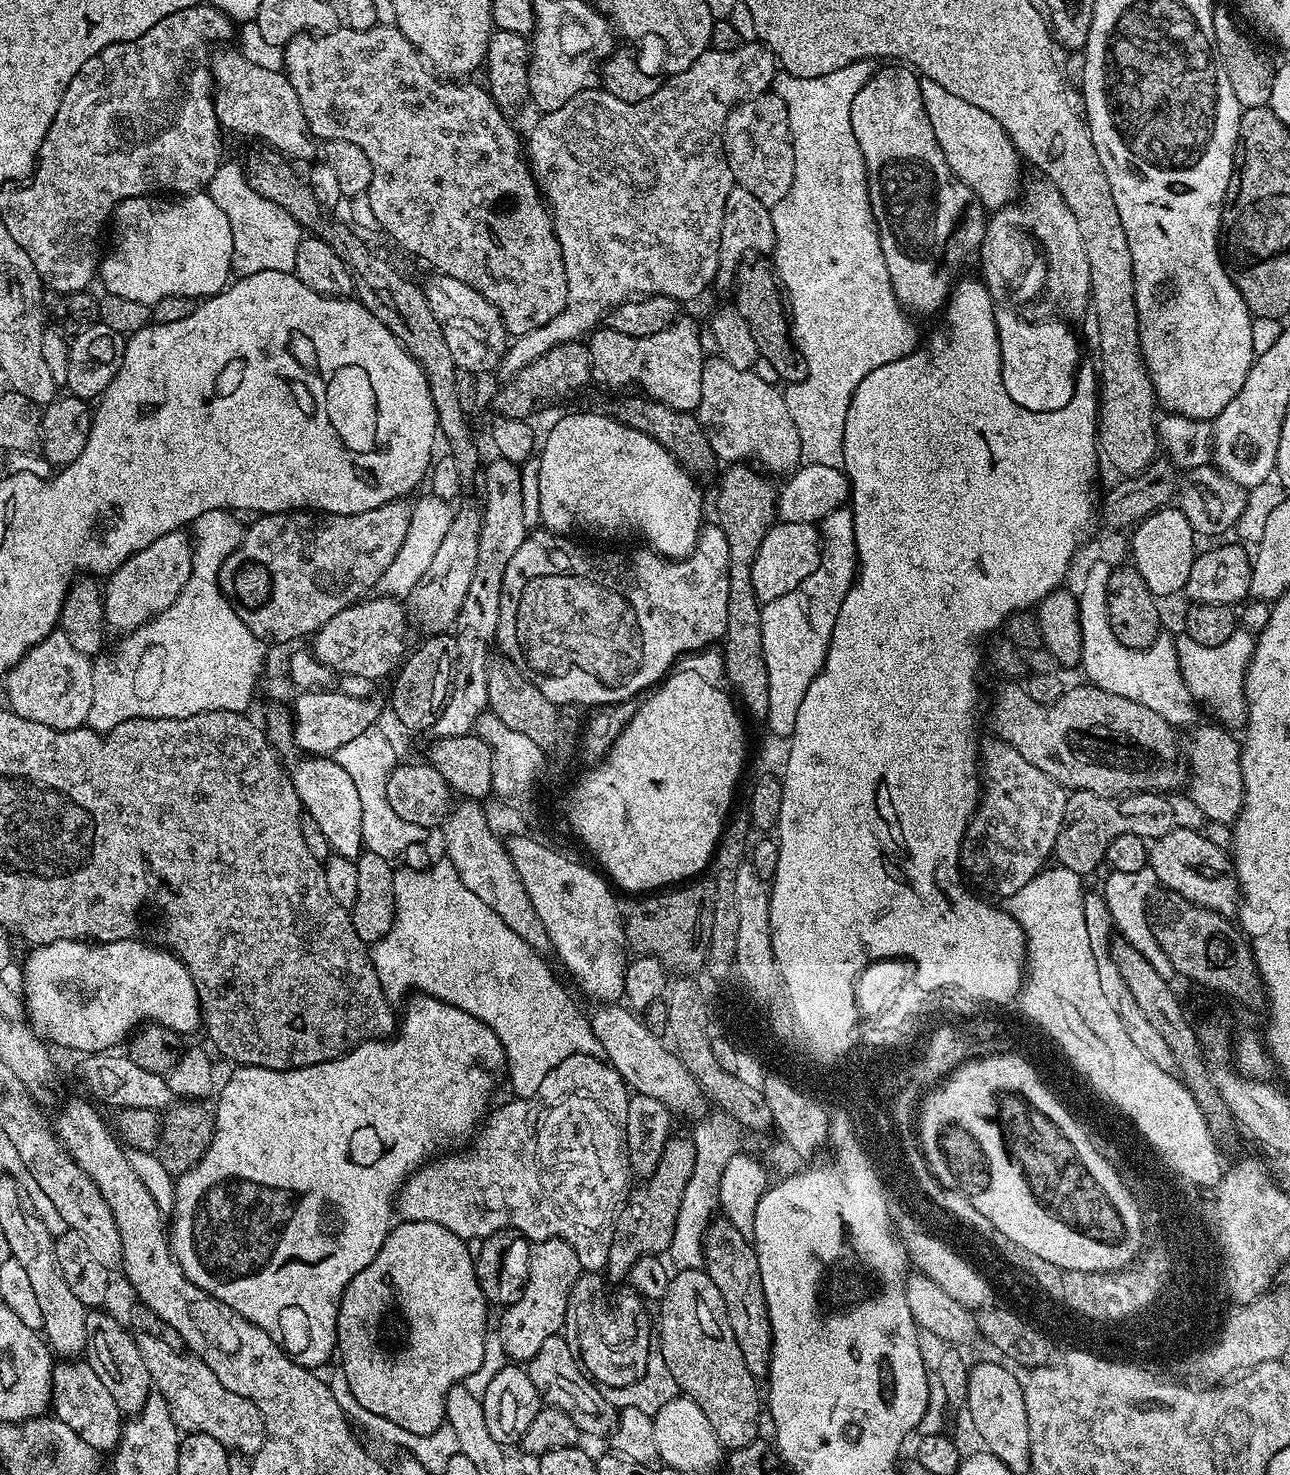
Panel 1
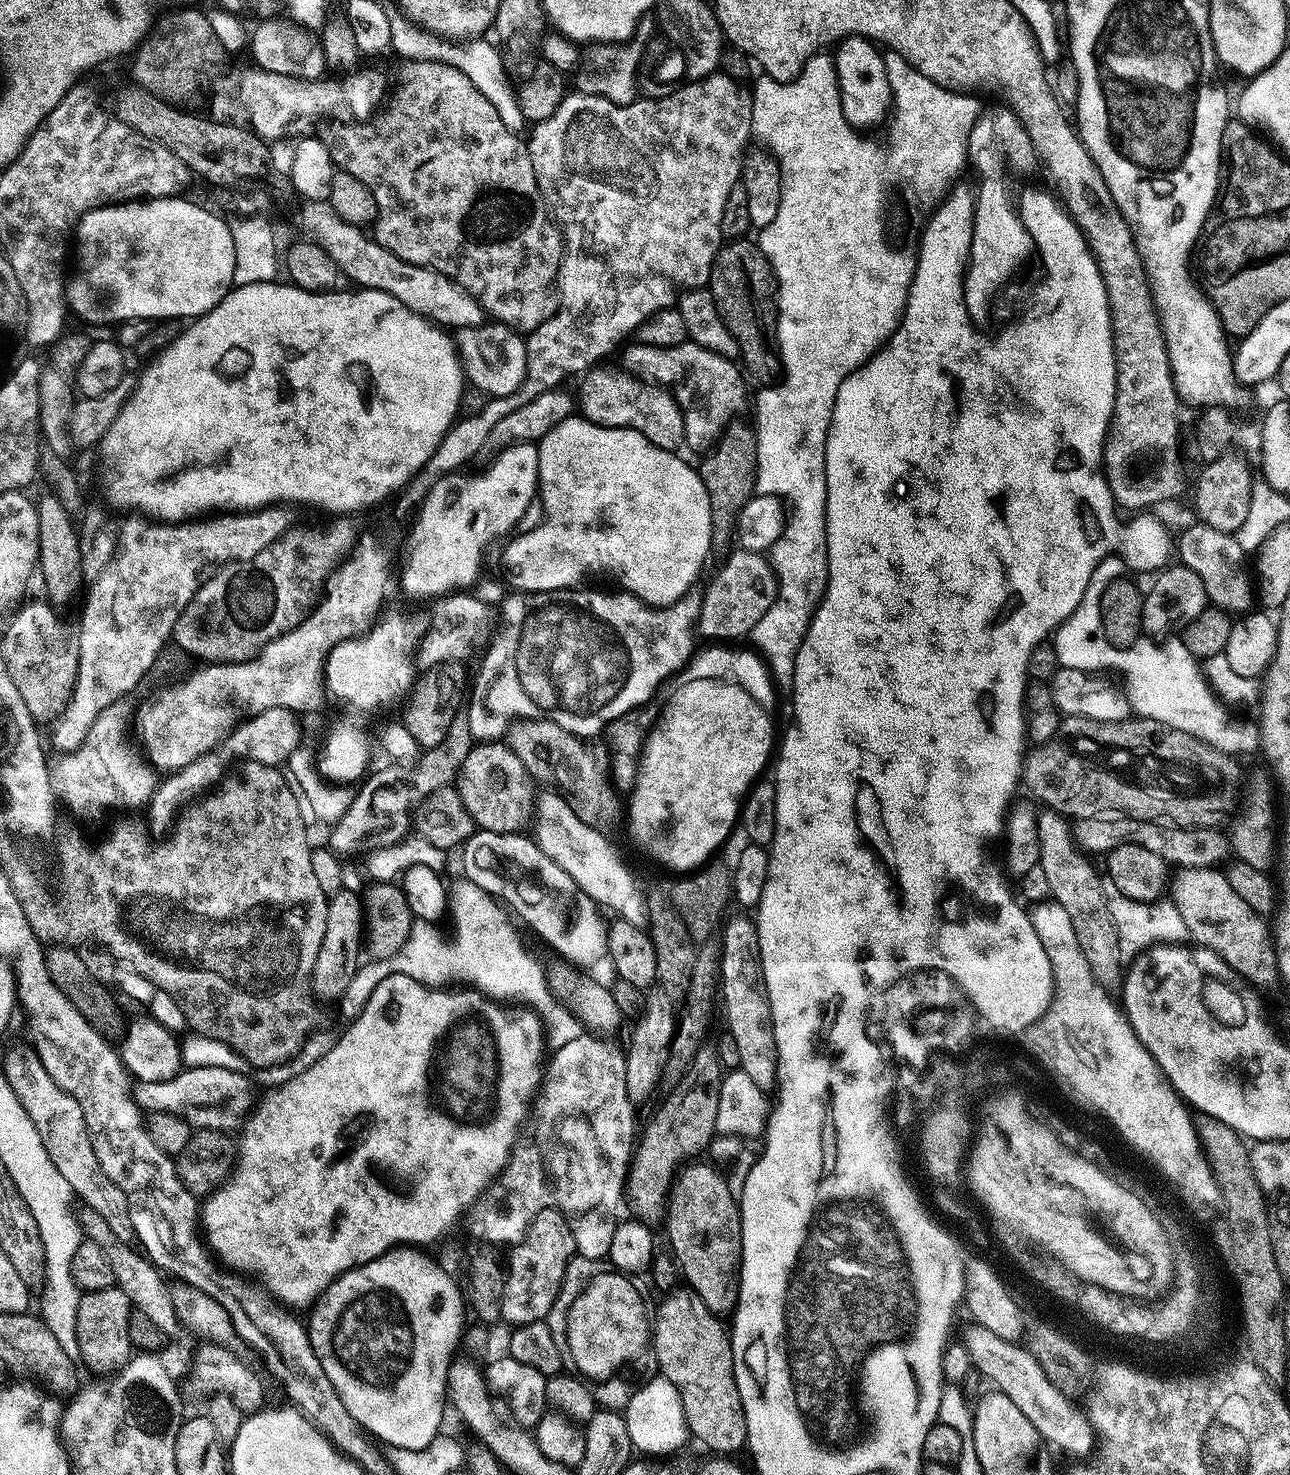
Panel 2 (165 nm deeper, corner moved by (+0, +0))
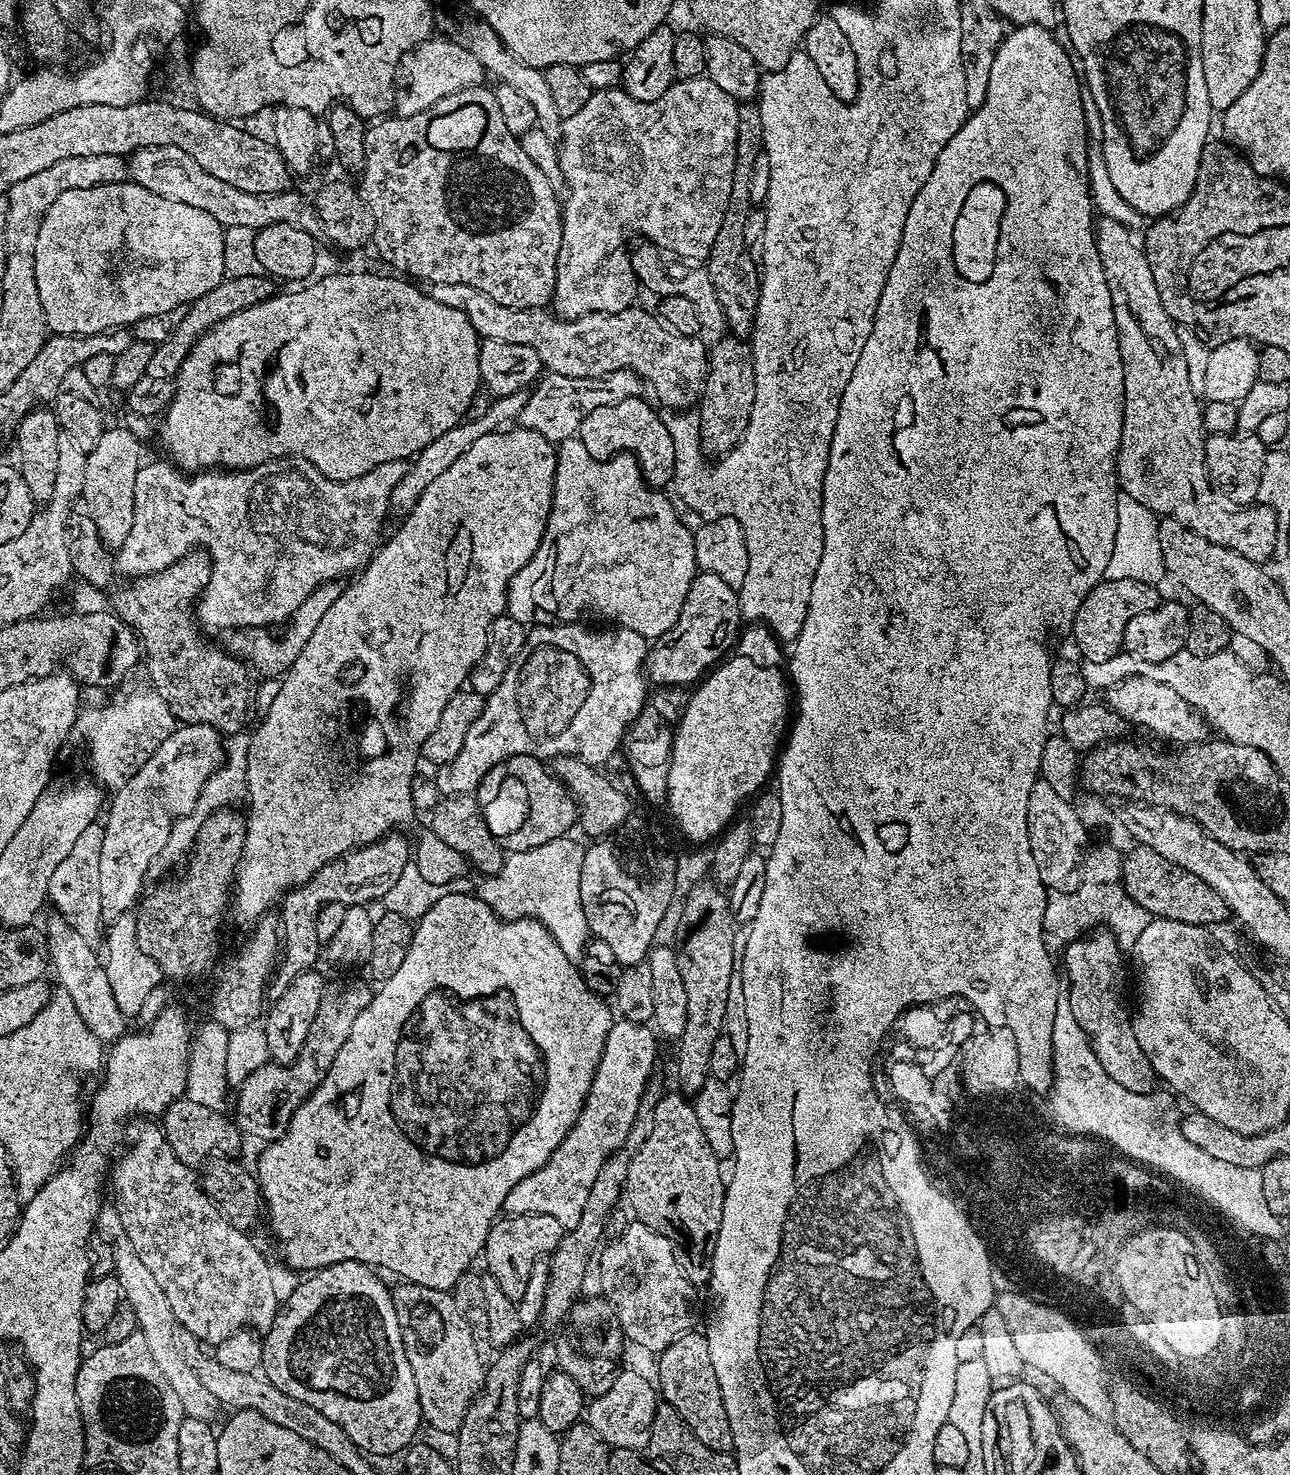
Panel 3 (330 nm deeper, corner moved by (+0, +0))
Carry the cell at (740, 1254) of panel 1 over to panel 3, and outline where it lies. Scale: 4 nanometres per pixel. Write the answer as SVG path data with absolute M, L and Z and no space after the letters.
M665 1091L653 1110L653 1125L646 1140L635 1153L629 1163L623 1195L632 1207L632 1212L639 1223L650 1226L662 1238L670 1238L674 1246L676 1260L687 1280L694 1287L700 1288L711 1281L712 1255L718 1238L718 1230L722 1222L722 1206L724 1205L724 1189L726 1176L720 1173L722 1160L715 1156L702 1132L701 1123L695 1114L693 1101L679 1091Z

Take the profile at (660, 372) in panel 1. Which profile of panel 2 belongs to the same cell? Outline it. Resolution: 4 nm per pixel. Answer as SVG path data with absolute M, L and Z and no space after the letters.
M593 366L579 377L579 415L602 426L638 430L659 448L679 449L679 444L685 443L684 419L682 410L671 391L667 387L649 382L647 379L634 378L631 371L621 370L619 367L617 367L618 369L604 367Z

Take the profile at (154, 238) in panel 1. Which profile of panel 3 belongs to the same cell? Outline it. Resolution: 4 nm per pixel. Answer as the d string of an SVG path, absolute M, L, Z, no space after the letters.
M131 182L122 184L99 184L89 188L66 190L54 198L54 206L46 210L38 230L38 242L34 246L34 278L38 282L38 296L42 298L42 310L46 314L49 333L58 336L89 336L99 332L107 332L109 328L131 326L147 316L160 318L175 308L183 309L193 304L202 294L214 290L226 279L224 275L224 225L206 210L198 210L198 206L186 206L186 202L173 202L170 198L162 198L162 194L154 194L154 190L146 190Z

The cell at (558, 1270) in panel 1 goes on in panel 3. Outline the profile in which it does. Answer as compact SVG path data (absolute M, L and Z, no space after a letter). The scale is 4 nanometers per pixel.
M530 1214L529 1216L508 1216L497 1219L484 1243L482 1260L488 1263L487 1275L498 1282L502 1294L513 1302L518 1302L522 1294L526 1294L526 1286L539 1259L551 1257L560 1245L566 1233L560 1223L546 1214Z

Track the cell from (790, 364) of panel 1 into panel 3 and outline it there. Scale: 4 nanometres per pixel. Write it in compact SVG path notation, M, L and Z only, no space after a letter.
M756 102L738 103L738 138L736 139L736 165L731 183L730 201L726 204L726 213L718 228L717 237L711 246L705 268L710 274L710 282L717 291L718 302L722 305L725 325L733 336L748 338L752 335L752 327L756 321L756 307L760 297L761 269L758 260L748 253L748 240L744 231L748 228L748 211L750 205L750 170L754 166L754 158L764 151L762 138L762 114Z

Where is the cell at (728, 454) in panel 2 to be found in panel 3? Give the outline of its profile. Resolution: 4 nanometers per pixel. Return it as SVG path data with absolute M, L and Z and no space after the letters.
M731 334L721 335L717 340L720 341L708 348L708 373L704 376L704 383L698 393L700 447L708 454L723 454L740 443L748 425L748 415L754 406L751 343Z

